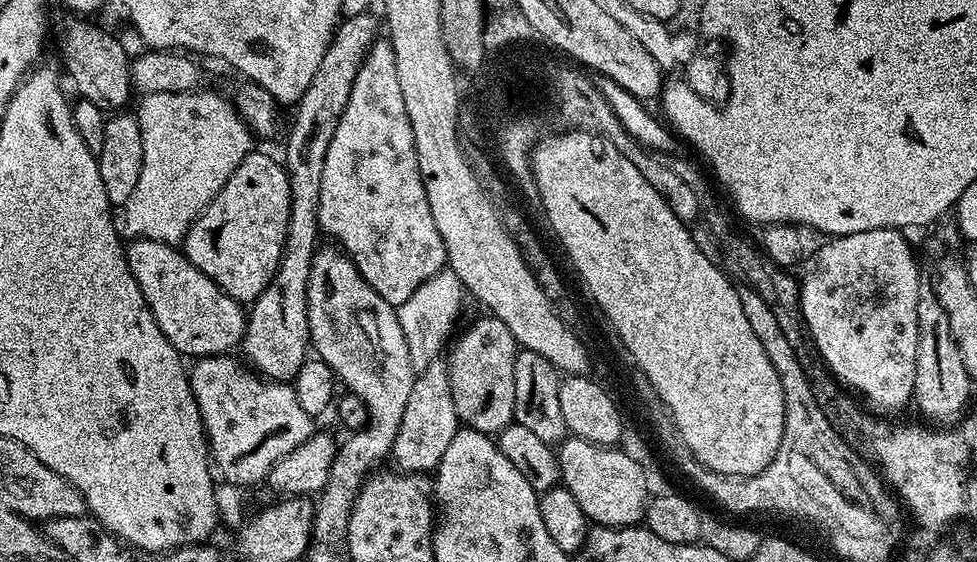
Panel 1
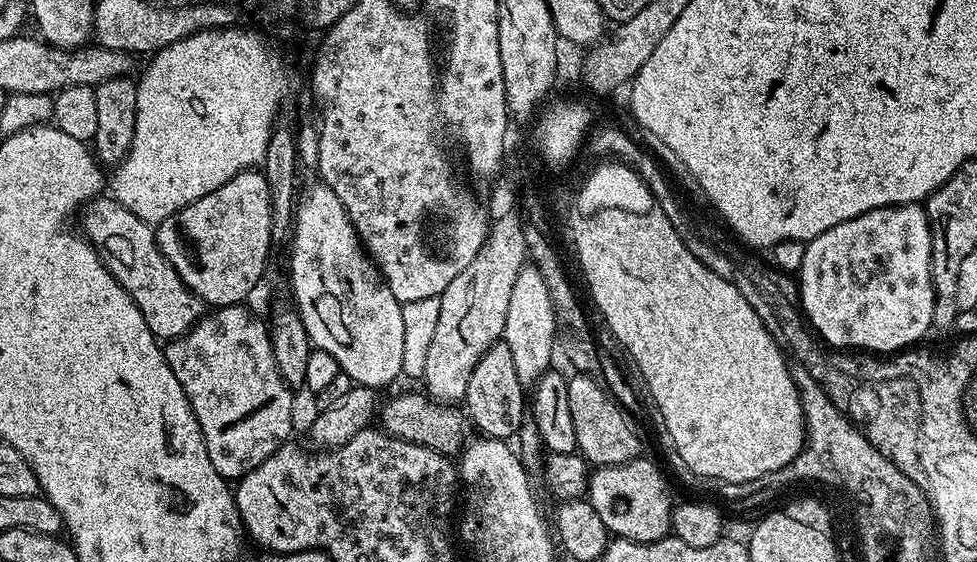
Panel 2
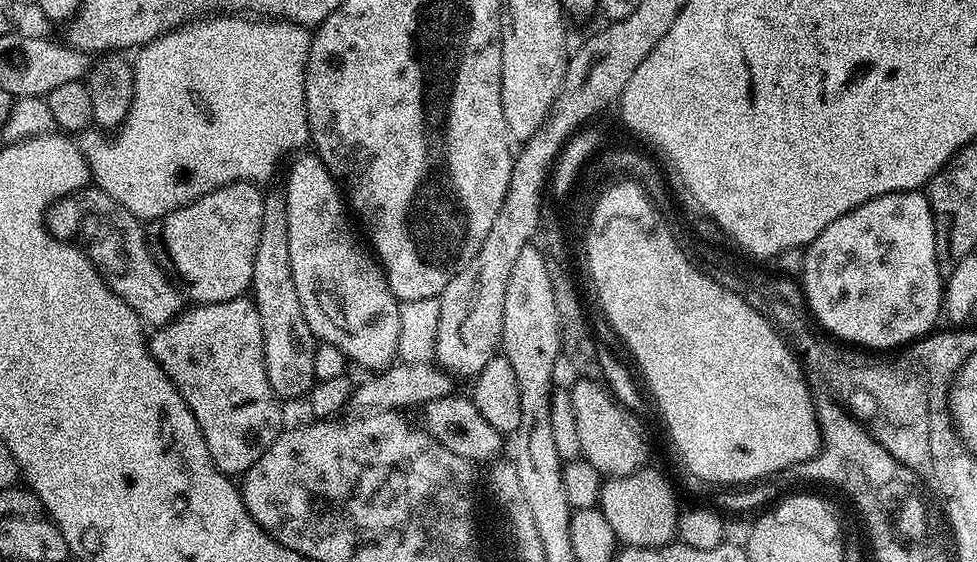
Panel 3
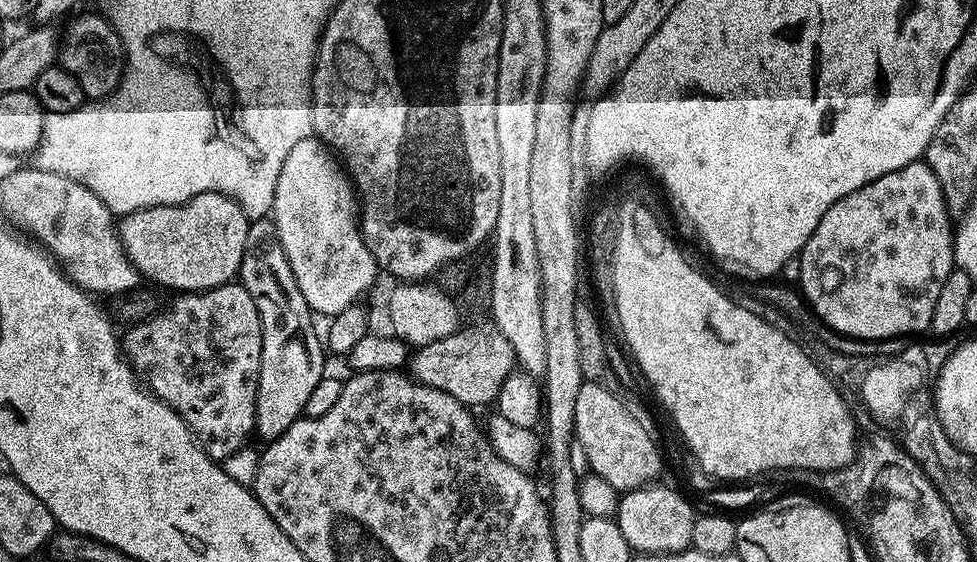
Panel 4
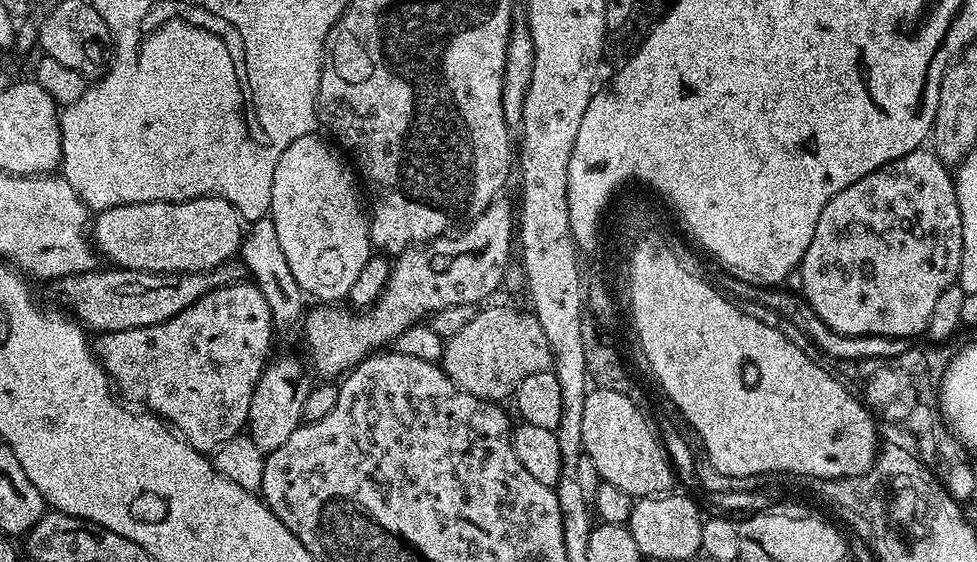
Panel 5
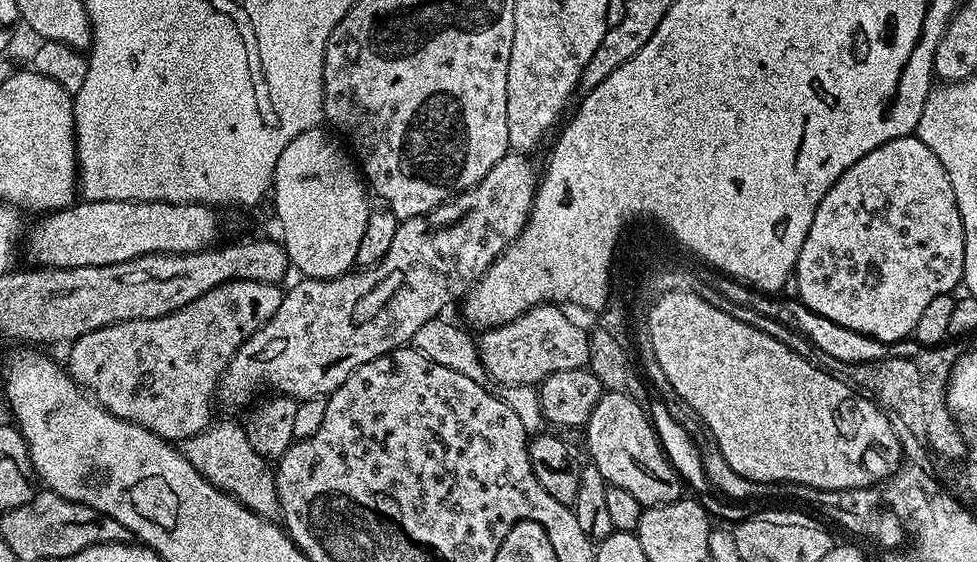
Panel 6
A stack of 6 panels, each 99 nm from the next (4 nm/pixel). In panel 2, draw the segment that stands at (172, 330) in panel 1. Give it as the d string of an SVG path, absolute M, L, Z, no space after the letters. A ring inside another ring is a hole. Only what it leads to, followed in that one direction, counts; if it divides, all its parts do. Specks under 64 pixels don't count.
M114 198L97 199L87 205L88 232L93 247L110 270L110 274L134 298L146 326L161 342L179 340L201 323L206 305L196 293L191 292L186 282L176 273L172 263L165 258L156 241L153 225L130 214Z

